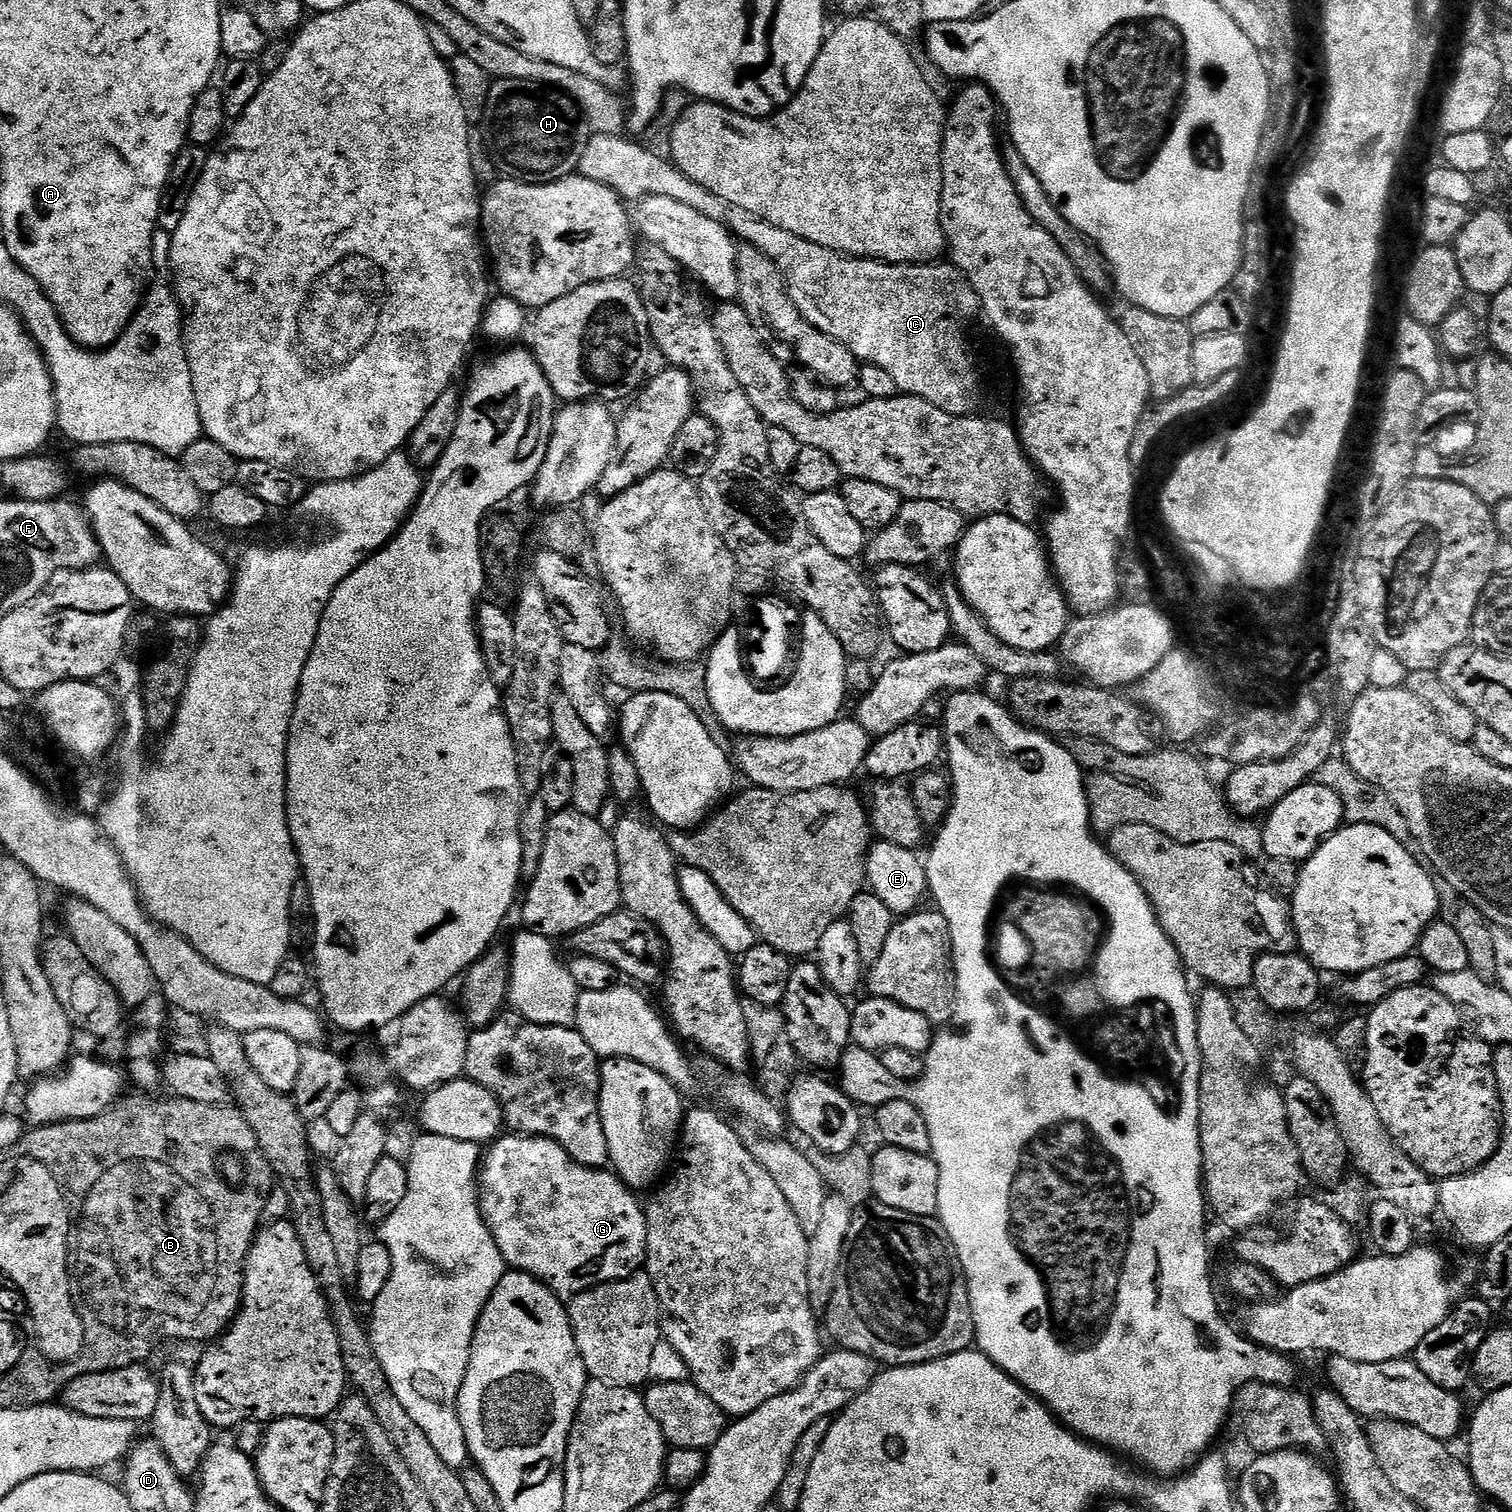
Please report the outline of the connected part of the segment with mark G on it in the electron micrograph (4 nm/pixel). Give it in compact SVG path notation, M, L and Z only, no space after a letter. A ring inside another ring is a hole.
M504 1134L491 1141L480 1161L478 1195L480 1213L505 1265L541 1280L565 1302L600 1284L630 1278L645 1267L648 1227L641 1201L640 1204L636 1201L637 1193L615 1171L587 1168L574 1162L556 1140L545 1136Z

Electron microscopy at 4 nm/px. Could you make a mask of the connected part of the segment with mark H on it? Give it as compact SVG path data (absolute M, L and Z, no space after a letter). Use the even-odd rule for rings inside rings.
M497 80L493 83L490 98L486 102L482 131L485 132L483 135L486 137L488 155L492 157L501 177L523 180L525 184L549 184L573 175L579 169L584 149L580 124L582 128L580 109L563 92L521 80Z

